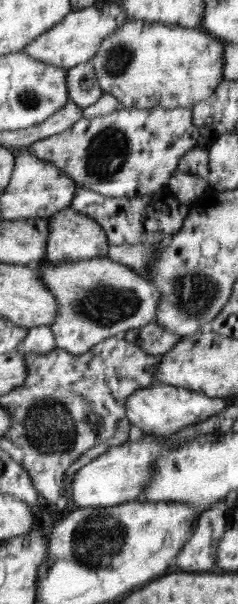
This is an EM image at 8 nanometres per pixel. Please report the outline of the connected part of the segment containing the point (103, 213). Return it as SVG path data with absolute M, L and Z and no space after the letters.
M163 187L154 194L137 195L134 198L112 198L93 190L78 188L71 208L98 221L107 233L107 240L111 245L149 245L170 239L183 226L183 220L189 212L189 206L176 200L168 187Z

